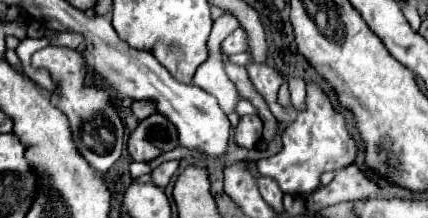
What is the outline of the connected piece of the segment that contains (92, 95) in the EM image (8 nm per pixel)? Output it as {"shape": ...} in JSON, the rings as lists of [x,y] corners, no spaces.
{"shape":[[[46,46],[46,48],[32,54],[32,66],[48,68],[52,72],[54,80],[58,82],[58,92],[60,92],[56,106],[70,120],[72,136],[74,136],[78,152],[88,160],[90,166],[94,166],[96,172],[106,174],[108,168],[120,158],[122,144],[124,144],[124,126],[122,126],[120,116],[112,108],[108,94],[102,88],[84,84],[82,58],[76,50]]]}

